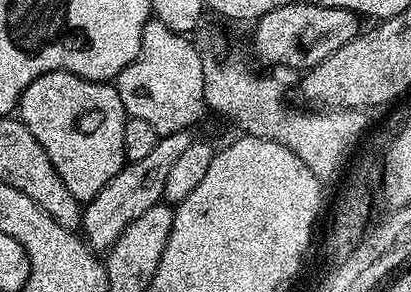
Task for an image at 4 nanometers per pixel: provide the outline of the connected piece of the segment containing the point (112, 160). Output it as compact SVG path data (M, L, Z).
M67 71L44 73L22 91L17 114L23 125L44 145L48 161L68 185L68 193L85 205L127 164L124 153L126 110L113 82L97 83Z

